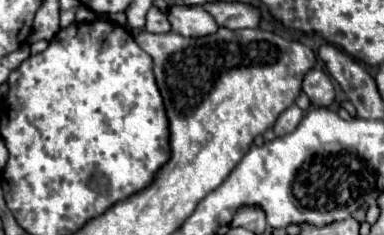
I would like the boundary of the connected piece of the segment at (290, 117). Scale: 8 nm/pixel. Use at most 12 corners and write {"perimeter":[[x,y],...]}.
{"perimeter":[[293,104],[273,126],[277,136],[293,132],[303,118],[301,108]]}

